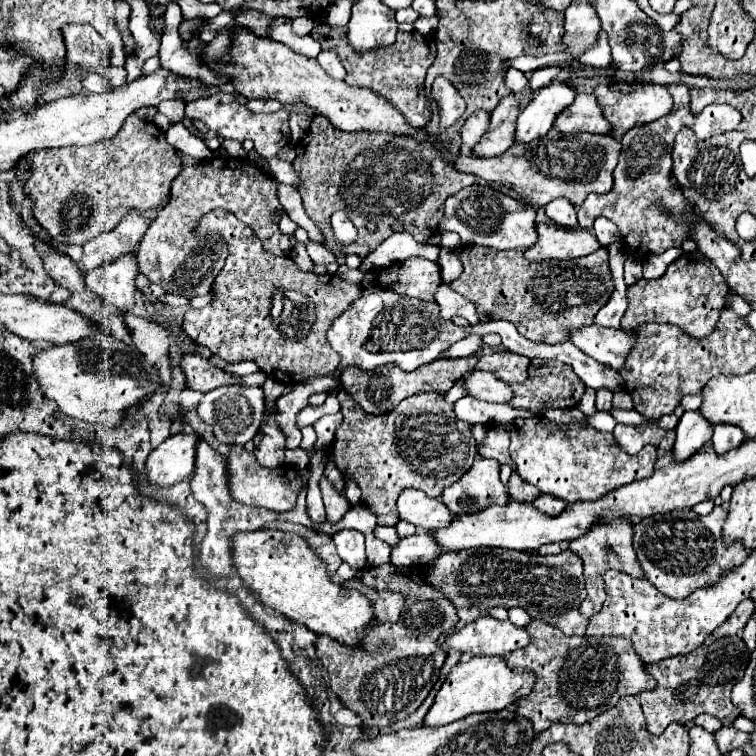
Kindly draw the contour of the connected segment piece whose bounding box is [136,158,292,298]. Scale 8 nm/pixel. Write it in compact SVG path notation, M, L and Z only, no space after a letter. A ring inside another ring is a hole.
M210 158L206 162L182 168L182 172L174 178L172 188L170 188L168 204L160 210L158 218L150 224L150 228L146 230L146 234L140 242L140 250L136 254L140 272L152 284L162 286L166 292L176 294L176 296L194 298L194 296L208 294L212 290L212 280L220 274L220 268L224 266L226 248L220 246L218 240L214 242L214 240L206 240L206 238L196 236L196 224L198 224L202 214L212 212L216 208L232 212L234 216L238 216L238 220L242 220L244 224L254 228L254 232L258 234L258 238L260 238L266 252L274 254L276 250L284 250L282 256L290 256L290 250L292 250L290 236L284 236L278 228L278 222L272 218L274 214L284 214L284 206L278 200L278 182L276 182L276 178L270 178L264 168L260 168L256 162L252 162L248 158Z

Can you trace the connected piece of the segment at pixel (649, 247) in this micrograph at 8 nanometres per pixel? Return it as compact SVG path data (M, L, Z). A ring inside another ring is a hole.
M684 84L668 86L674 98L674 110L650 124L634 126L622 136L620 160L614 170L614 188L606 196L590 194L578 208L578 224L582 228L592 228L598 216L612 220L624 238L624 244L638 256L662 254L666 248L680 246L688 240L688 226L676 218L694 216L694 206L684 198L680 188L672 180L672 144L674 136L688 124L692 124L694 114L690 112L690 90ZM670 210L674 218L664 212Z

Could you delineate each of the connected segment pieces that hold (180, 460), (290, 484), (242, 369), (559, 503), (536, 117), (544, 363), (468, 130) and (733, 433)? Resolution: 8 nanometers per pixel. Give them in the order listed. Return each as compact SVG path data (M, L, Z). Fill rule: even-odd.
M180 432L168 436L158 448L154 448L146 462L146 472L152 484L172 486L192 474L196 464L198 432Z
M232 446L228 456L228 482L232 498L246 506L260 506L274 512L288 512L294 510L298 492L304 488L302 476L296 472L294 466L282 464L278 468L264 468L258 464L254 452L248 452L240 446Z
M252 362L228 364L224 370L226 370L226 372L230 372L230 374L234 374L234 376L248 376L248 374L252 374L252 372L260 372L260 368L258 368L256 364L252 364Z
M540 494L532 504L534 504L538 510L542 510L542 512L546 512L546 514L550 514L550 516L558 516L558 514L566 508L568 502L556 498L556 496L550 496L550 494Z
M554 80L540 88L538 96L518 116L514 140L526 144L538 136L544 136L552 128L556 114L564 112L574 98L576 90L566 80Z
M532 360L530 368L528 368L528 380L524 384L514 384L514 398L512 398L512 406L514 408L524 408L530 410L534 414L542 414L548 408L560 408L560 410L568 410L574 408L582 394L584 394L584 382L574 374L572 366L558 362L558 360Z
M476 110L462 126L462 148L470 150L474 148L474 144L480 142L480 138L484 136L484 132L488 130L488 120L490 114L484 110Z
M716 424L712 444L718 454L724 454L732 448L738 448L744 442L744 438L746 436L744 436L744 432L740 432L740 428L736 428L732 424Z

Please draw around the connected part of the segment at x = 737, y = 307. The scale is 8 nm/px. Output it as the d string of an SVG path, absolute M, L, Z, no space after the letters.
M730 294L730 296L728 296L728 304L730 304L732 310L734 310L738 316L742 316L742 318L752 312L752 308L750 308L738 294Z

